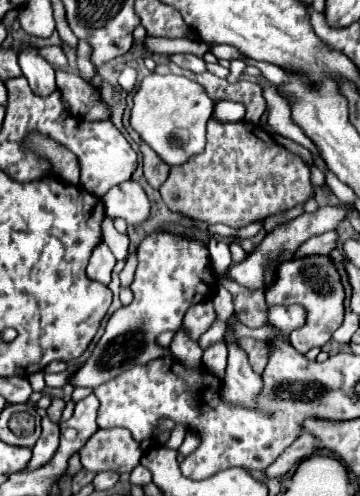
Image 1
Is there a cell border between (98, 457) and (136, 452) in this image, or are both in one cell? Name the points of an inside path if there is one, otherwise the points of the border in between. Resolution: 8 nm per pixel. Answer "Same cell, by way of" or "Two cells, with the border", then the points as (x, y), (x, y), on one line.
Same cell, by way of (104, 451), (120, 450)

